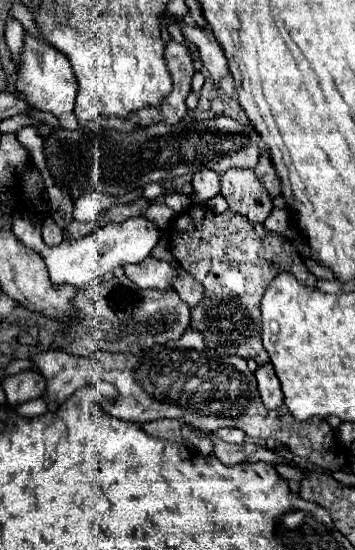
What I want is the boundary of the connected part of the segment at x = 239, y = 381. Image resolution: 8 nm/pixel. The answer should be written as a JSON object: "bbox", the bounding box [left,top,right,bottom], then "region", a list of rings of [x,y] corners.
{"bbox":[30,326,338,470],"region":[[[188,326],[178,340],[152,346],[134,354],[108,354],[94,352],[88,358],[74,358],[62,350],[40,352],[30,358],[32,368],[46,378],[46,402],[64,404],[80,386],[96,384],[100,380],[116,386],[116,398],[104,398],[104,410],[120,420],[160,420],[174,418],[204,432],[218,428],[240,428],[254,440],[274,438],[282,442],[292,454],[306,458],[310,464],[324,470],[338,470],[338,444],[334,430],[324,418],[296,420],[282,404],[276,410],[264,408],[256,378],[248,370],[246,360],[240,356],[220,356],[204,344],[202,332]]]}

